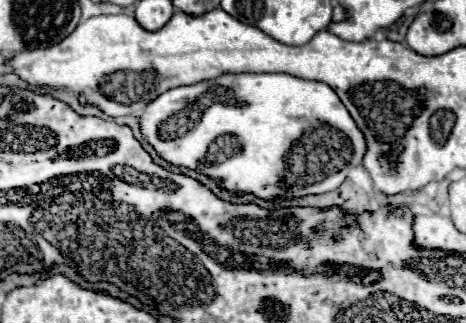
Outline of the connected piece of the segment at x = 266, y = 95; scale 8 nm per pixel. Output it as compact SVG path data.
M226 73L226 75L220 75L216 79L206 79L206 81L194 83L194 85L168 89L146 105L146 109L140 117L140 133L146 139L146 143L150 147L154 147L156 155L160 159L164 159L166 163L170 163L174 167L184 167L184 169L204 173L210 181L216 183L216 187L220 187L222 191L228 191L234 197L254 195L262 201L274 201L276 197L292 201L298 197L306 197L306 195L322 195L322 193L336 191L344 183L344 179L348 177L348 171L354 169L356 165L360 165L362 155L366 151L364 135L356 127L356 123L350 117L350 113L346 111L346 107L340 103L338 95L326 83L306 81L306 79L298 79L294 75L286 75L286 73Z

